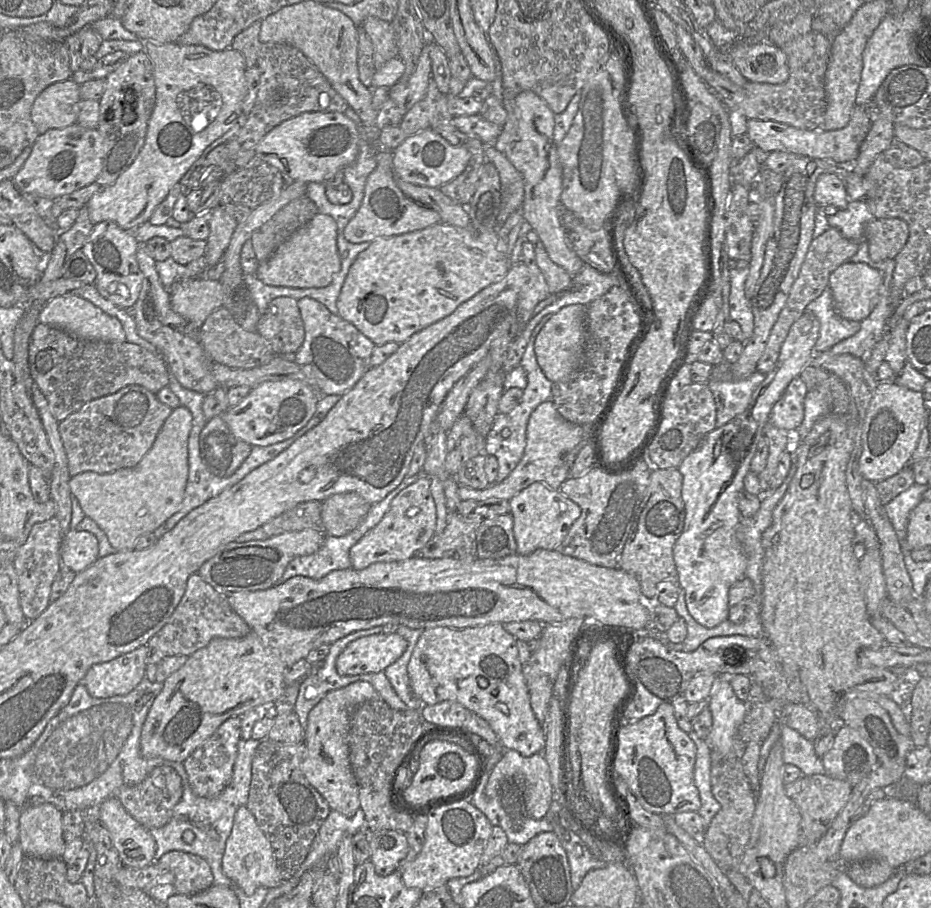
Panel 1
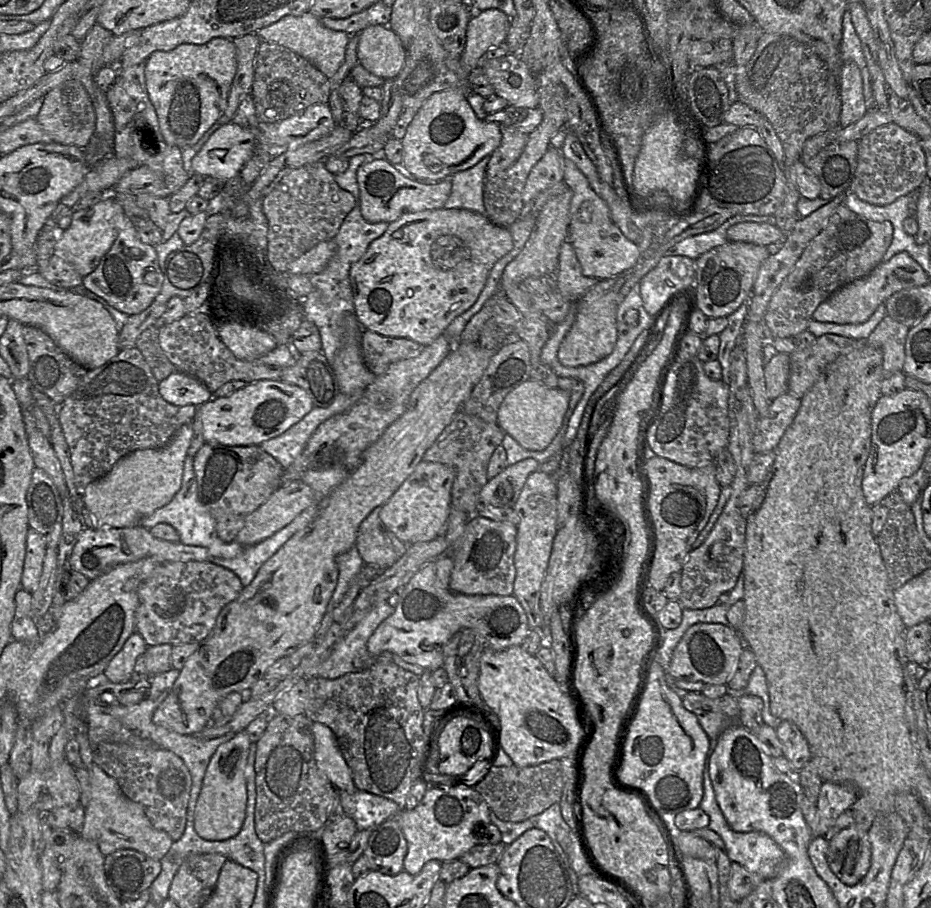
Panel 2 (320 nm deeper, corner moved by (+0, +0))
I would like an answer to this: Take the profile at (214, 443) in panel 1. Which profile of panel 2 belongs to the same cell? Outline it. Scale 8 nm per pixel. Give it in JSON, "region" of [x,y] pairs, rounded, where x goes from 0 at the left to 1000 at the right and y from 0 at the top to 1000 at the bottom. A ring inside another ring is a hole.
{"region":[[[221,487],[207,504],[214,553],[231,573],[234,591],[249,597],[265,569],[304,533],[305,515],[278,491],[241,491]]]}

